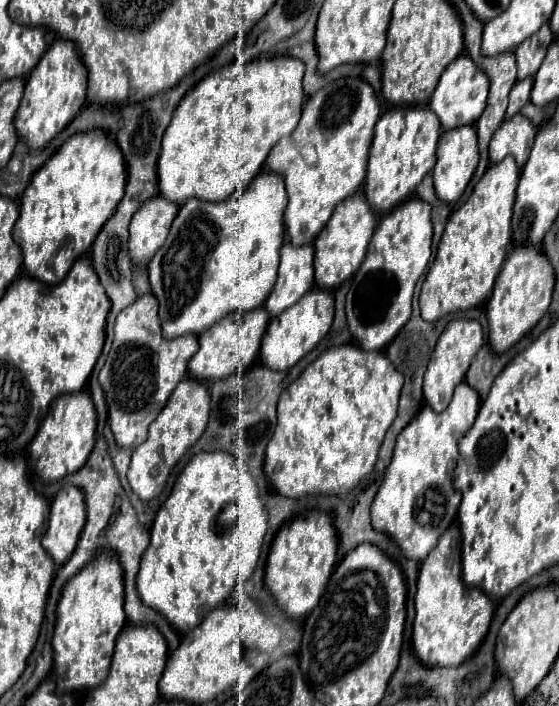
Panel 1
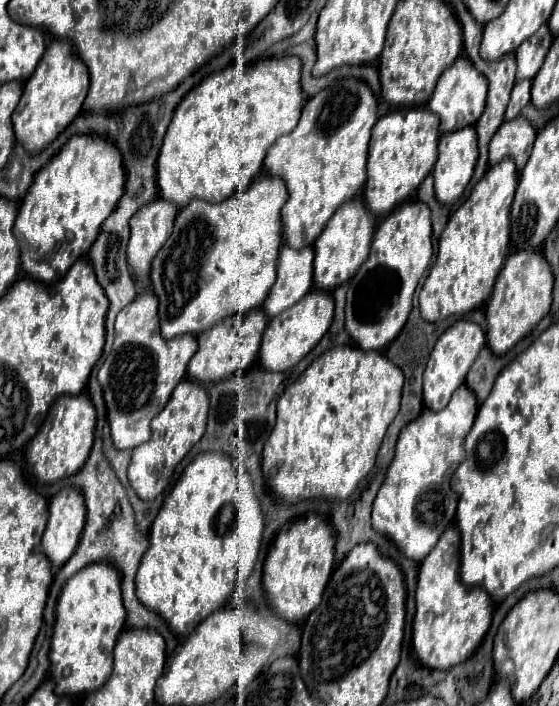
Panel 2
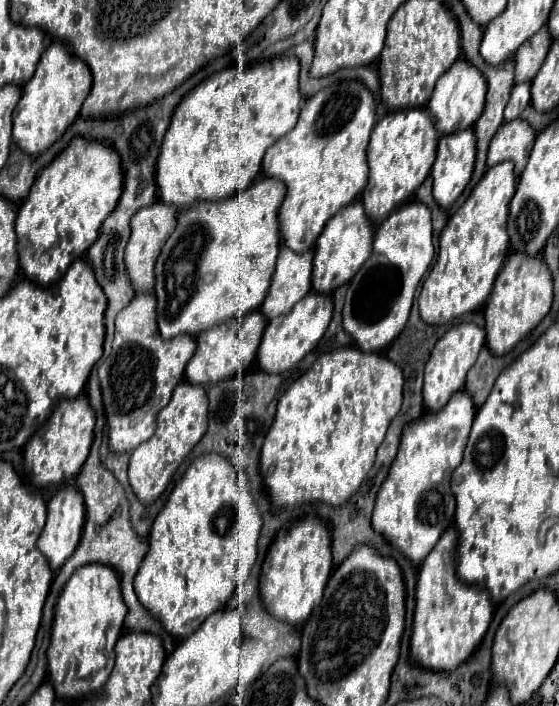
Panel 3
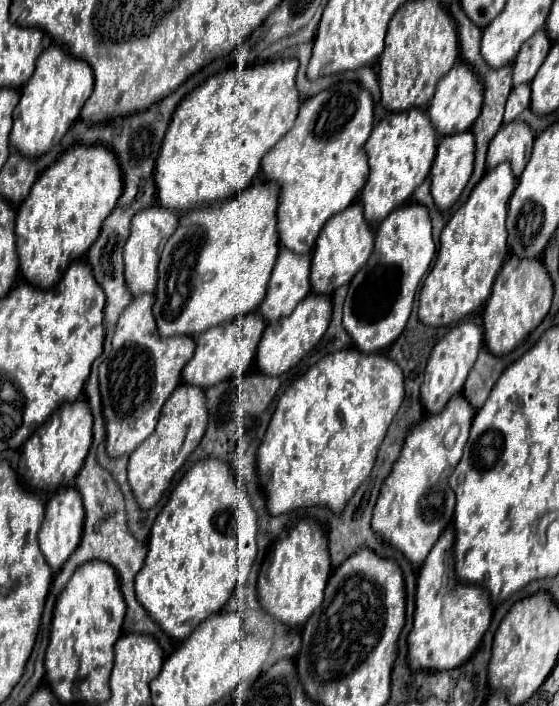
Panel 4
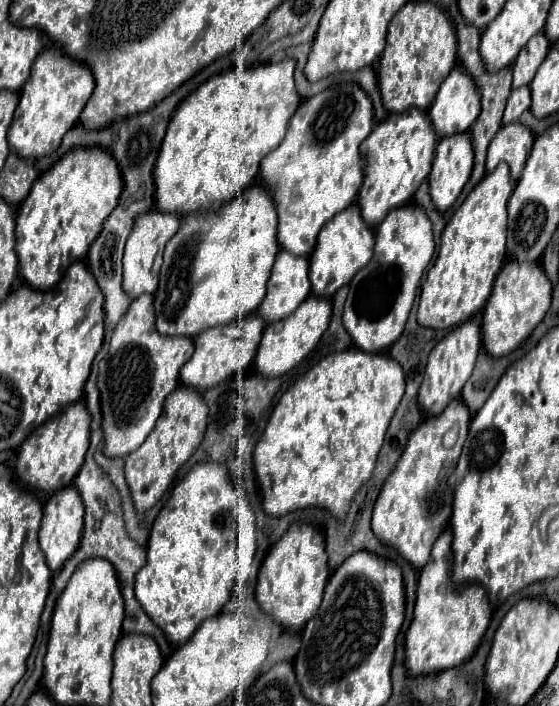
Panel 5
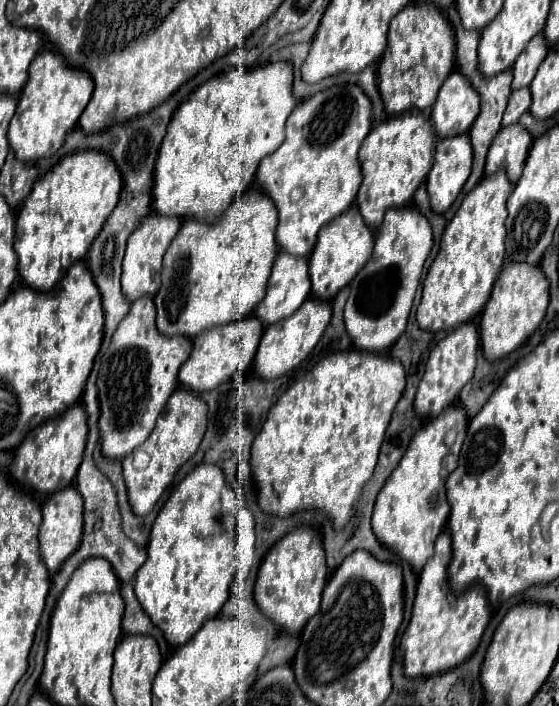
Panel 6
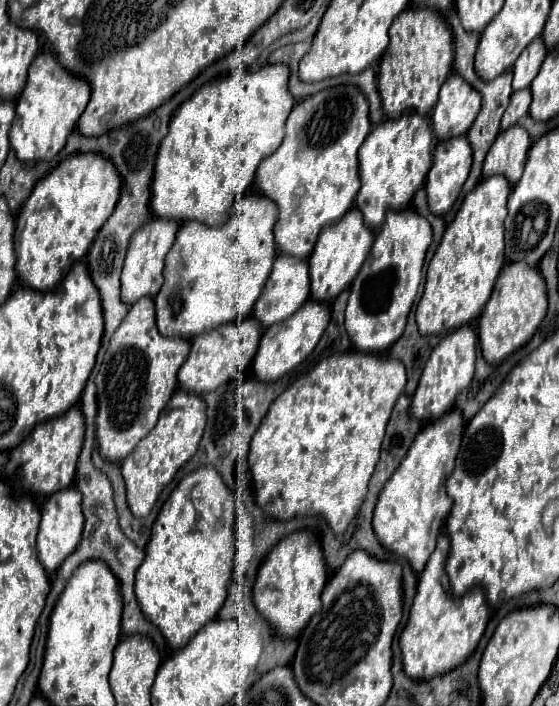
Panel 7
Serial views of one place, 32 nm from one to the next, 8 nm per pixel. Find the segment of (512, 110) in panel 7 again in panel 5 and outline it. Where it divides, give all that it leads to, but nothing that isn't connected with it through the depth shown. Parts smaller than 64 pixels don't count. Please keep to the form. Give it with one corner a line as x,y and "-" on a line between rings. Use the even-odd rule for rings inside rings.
520,86
520,88
512,90
510,98
508,98
508,104
506,104
506,110
504,110
502,122
504,124
516,122
520,118
520,114
524,110
528,110
528,108
530,108
530,88
528,86

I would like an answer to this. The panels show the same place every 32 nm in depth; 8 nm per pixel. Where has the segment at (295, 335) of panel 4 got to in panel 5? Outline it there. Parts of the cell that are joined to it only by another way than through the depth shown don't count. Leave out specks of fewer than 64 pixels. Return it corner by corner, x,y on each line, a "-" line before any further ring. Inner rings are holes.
312,294
296,308
296,312
292,312
292,316
268,324
268,328
264,330
256,360
254,360
258,374
262,374
262,376
282,376
284,372
294,368
298,362
302,362
304,356
318,344
318,340
326,332
326,328
330,324
330,316
332,316
330,300

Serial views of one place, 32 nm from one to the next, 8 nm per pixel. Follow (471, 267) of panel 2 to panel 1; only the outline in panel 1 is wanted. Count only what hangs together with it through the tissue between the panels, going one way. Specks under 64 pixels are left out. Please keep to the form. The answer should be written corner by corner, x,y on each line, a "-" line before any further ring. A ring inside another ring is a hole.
512,156
492,164
474,186
470,198
448,218
436,258
420,290
420,310
424,320
432,322
448,312
486,304
490,298
494,280
512,244
510,220
518,176
520,168
516,168
516,160
512,160

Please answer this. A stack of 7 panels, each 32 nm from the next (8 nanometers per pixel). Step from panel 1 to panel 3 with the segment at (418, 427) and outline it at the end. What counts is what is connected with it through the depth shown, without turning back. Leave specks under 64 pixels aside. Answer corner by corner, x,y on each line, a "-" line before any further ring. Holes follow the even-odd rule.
466,390
456,392
440,412
426,412
408,424
400,438
398,454
384,484
378,490
372,528
392,542
414,564
422,564
436,546
440,534
452,524
456,498
450,490
450,474
462,462
466,438
476,416
474,400

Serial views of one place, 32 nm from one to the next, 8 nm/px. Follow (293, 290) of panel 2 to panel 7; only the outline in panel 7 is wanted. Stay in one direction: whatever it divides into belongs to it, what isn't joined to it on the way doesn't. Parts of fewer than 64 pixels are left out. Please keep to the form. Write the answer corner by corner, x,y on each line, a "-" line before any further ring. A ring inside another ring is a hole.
278,254
276,260
274,260
270,278
264,286
264,296
260,296
260,300
254,306
254,316
256,316
256,320
260,320
260,324
264,324
264,328
268,328
268,326
292,316
308,298
310,298
308,262
306,260
296,260
294,256

